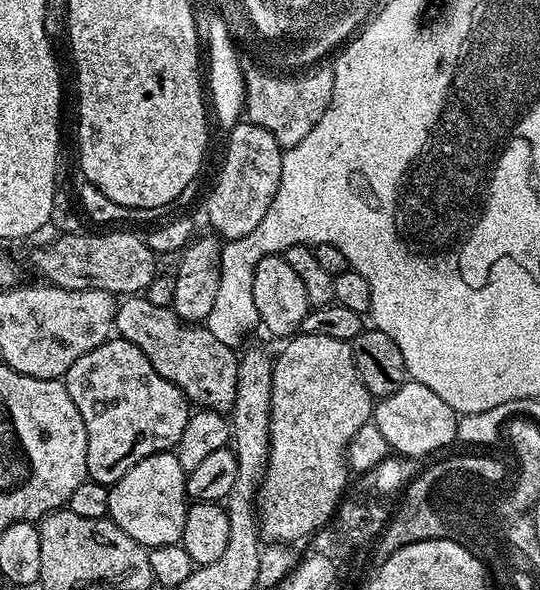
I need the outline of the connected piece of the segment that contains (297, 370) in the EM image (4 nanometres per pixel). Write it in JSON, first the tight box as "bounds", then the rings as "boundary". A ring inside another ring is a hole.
{"bounds":[257,334,373,542],"boundary":[[[296,334],[286,341],[287,344],[279,352],[279,357],[275,356],[272,363],[272,396],[270,413],[270,444],[266,467],[263,470],[262,480],[259,482],[257,493],[257,525],[258,533],[267,542],[292,542],[299,540],[302,536],[310,537],[318,533],[336,514],[336,509],[344,497],[345,489],[349,484],[349,465],[345,459],[347,446],[350,444],[353,434],[361,430],[373,416],[373,397],[371,391],[361,382],[361,378],[355,369],[353,354],[348,341],[337,338],[325,338],[321,334]]]}

